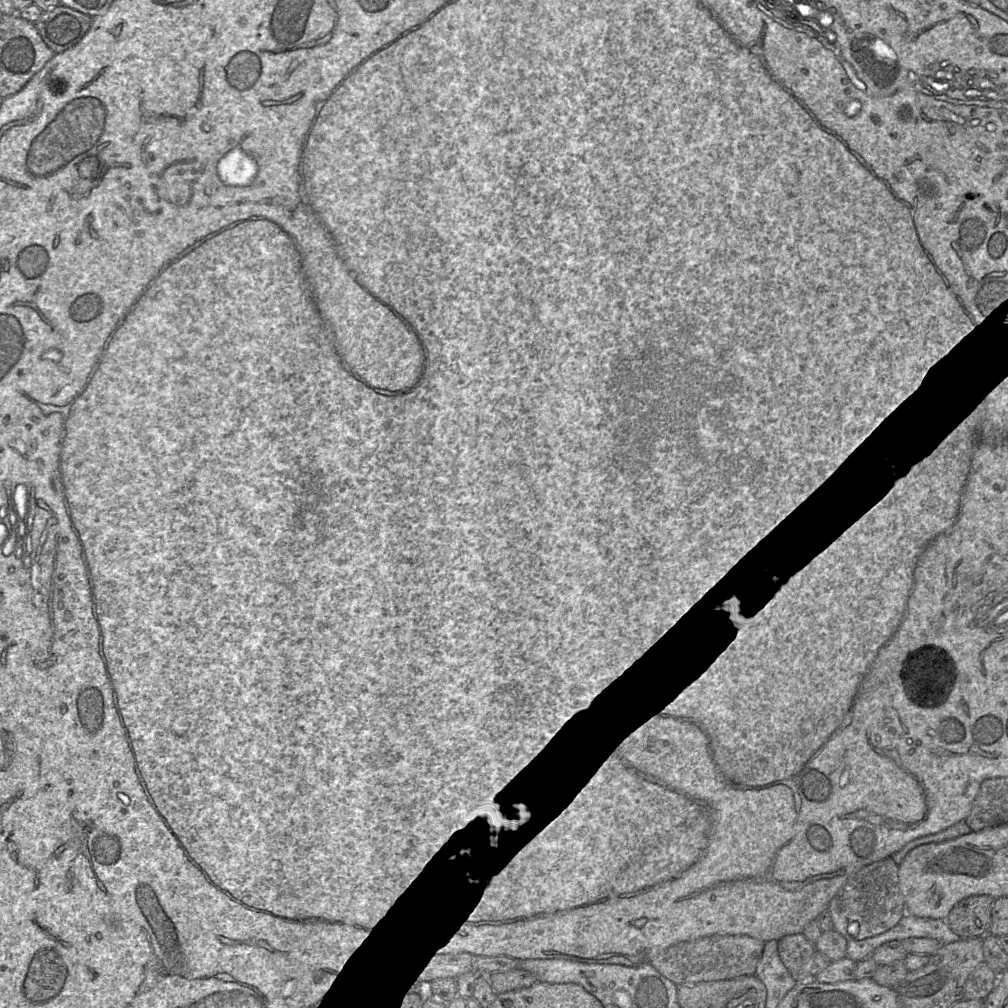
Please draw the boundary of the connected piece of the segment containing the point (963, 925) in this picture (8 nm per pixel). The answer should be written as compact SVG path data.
M989 895L965 898L953 907L946 922L960 939L983 938L991 927L994 900Z

